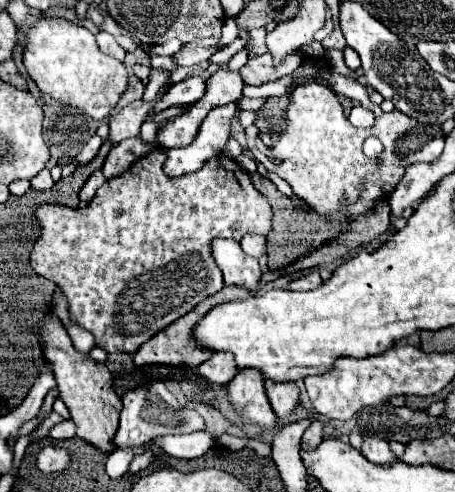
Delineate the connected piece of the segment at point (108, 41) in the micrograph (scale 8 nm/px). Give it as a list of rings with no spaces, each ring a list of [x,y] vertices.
[[[101,31],[101,33],[97,35],[97,45],[99,45],[99,49],[101,49],[103,53],[107,53],[107,55],[111,55],[111,57],[119,59],[119,61],[123,61],[123,59],[125,59],[125,55],[127,55],[127,53],[125,53],[125,49],[117,45],[115,37],[113,37],[113,35],[109,35],[109,33],[105,33],[105,31]]]

